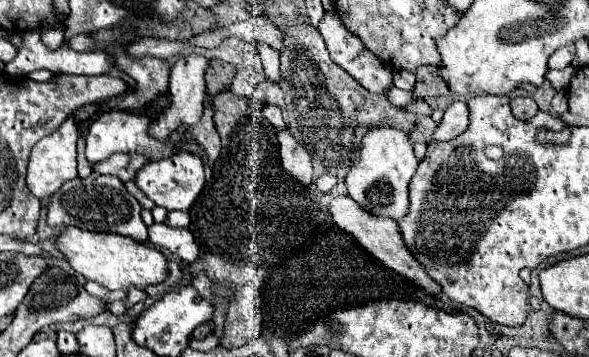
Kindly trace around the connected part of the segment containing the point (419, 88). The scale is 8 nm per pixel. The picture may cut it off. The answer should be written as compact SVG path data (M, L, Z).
M421 67L415 71L417 85L415 85L415 95L419 97L437 97L437 95L451 95L451 89L447 89L443 77L439 77L437 67Z

